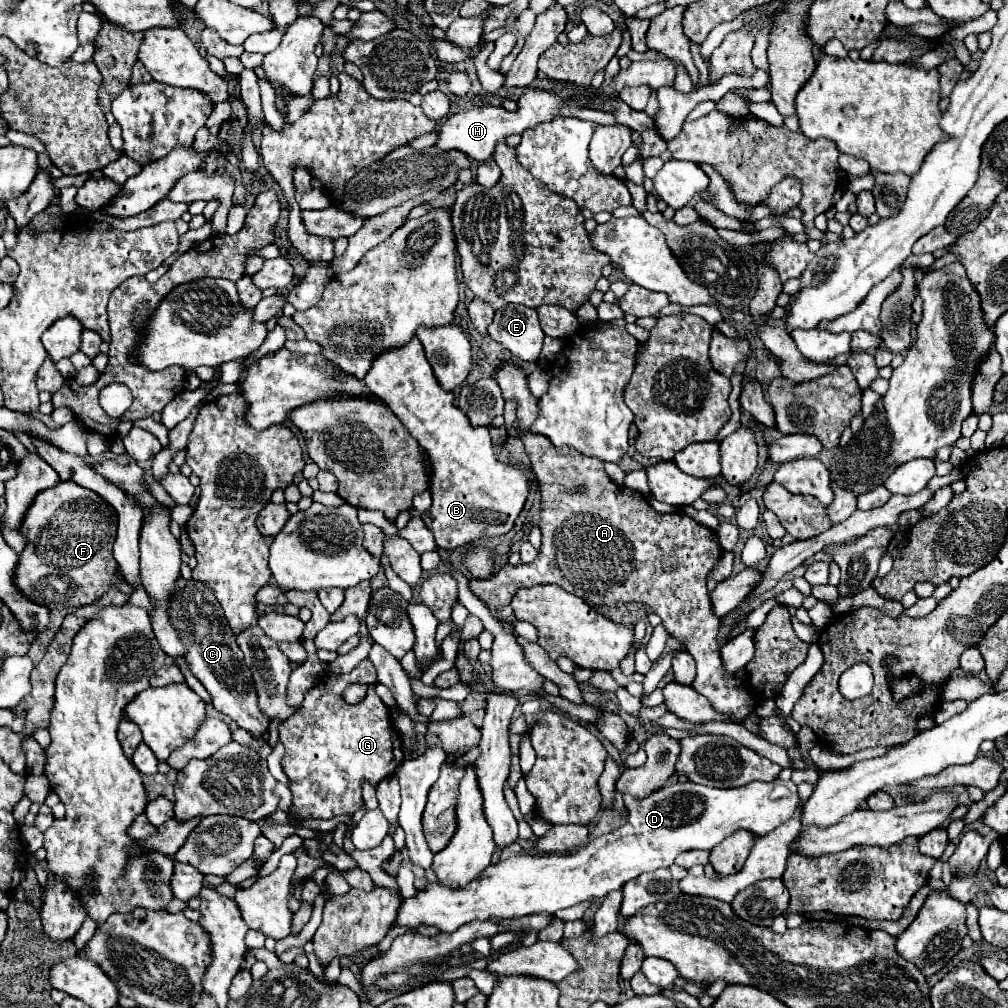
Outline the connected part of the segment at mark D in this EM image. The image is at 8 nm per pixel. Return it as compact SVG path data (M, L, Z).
M692 781L686 783L672 783L664 785L662 789L654 791L648 799L634 799L629 794L622 795L625 806L630 809L628 821L616 829L610 831L602 837L596 837L588 845L574 849L572 853L562 853L562 855L516 855L504 861L498 861L496 865L490 865L480 873L478 879L470 881L462 889L450 889L438 883L430 883L426 891L418 891L412 899L404 899L394 927L398 925L408 925L416 929L420 923L426 925L436 925L444 933L456 931L460 925L470 923L470 921L486 921L486 919L506 919L506 917L524 917L532 913L556 913L558 909L566 909L572 905L578 905L588 899L602 899L606 893L622 889L626 881L636 879L640 873L654 871L660 867L670 867L674 859L690 849L706 849L710 851L714 845L718 845L722 839L732 835L736 829L746 829L752 831L754 835L766 835L774 827L782 825L792 817L792 813L798 807L798 791L792 781L770 781L770 783L760 783L752 781L744 787L738 789L712 789L706 785L696 785Z

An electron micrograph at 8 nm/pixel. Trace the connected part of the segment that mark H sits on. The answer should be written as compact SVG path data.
M528 89L520 97L518 111L514 111L514 113L506 111L504 107L494 107L494 105L480 105L480 107L474 107L474 109L468 109L468 111L454 113L446 119L446 123L442 123L438 127L438 139L436 139L434 147L438 147L440 151L456 149L456 151L462 151L468 159L482 163L486 159L492 159L498 139L522 133L522 131L526 131L526 129L530 129L530 127L534 127L542 121L552 121L558 113L560 103L562 103L562 99L558 99L552 93Z

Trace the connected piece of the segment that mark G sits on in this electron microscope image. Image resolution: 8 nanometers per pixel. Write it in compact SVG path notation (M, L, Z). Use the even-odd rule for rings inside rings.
M364 659L360 665L356 665L354 671L342 673L342 675L324 675L318 685L310 687L304 693L304 705L298 713L294 713L290 719L282 721L278 727L280 743L284 745L286 753L282 757L282 769L290 777L290 791L294 807L292 811L298 817L334 817L334 813L340 809L342 813L354 815L362 807L362 783L368 781L372 785L378 785L382 779L390 777L396 767L404 761L402 753L402 741L396 729L390 723L388 707L382 703L382 699L376 695L374 687L378 685L376 669L372 661ZM352 683L366 683L368 695L358 705L348 705L342 699L342 693Z

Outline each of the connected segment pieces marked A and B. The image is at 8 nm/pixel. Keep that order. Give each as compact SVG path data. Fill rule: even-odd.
M522 433L522 443L526 445L526 453L530 457L530 465L540 483L542 495L542 551L528 565L504 565L496 575L488 579L476 579L470 583L472 593L482 599L488 607L504 607L510 603L512 595L522 587L546 585L554 583L566 589L572 595L582 597L590 605L610 605L616 607L616 601L642 601L652 607L656 615L662 617L664 627L672 637L680 643L688 645L688 653L696 661L696 679L692 687L704 695L712 707L720 713L732 715L736 721L742 721L746 715L754 711L756 701L746 687L734 677L728 677L722 669L720 653L718 653L718 625L720 619L714 615L710 593L706 589L706 577L718 563L722 551L718 545L718 537L708 527L696 523L688 515L682 513L656 513L652 505L638 493L624 485L616 485L604 471L604 463L596 457L584 457L584 453L576 453L576 449L554 447L548 437L536 433Z
M418 337L410 345L382 353L366 373L364 383L394 411L426 451L432 467L428 487L432 505L422 519L432 531L436 547L452 551L480 539L506 535L528 499L530 481L518 467L496 459L488 429L474 429L454 405L454 395L438 385Z

